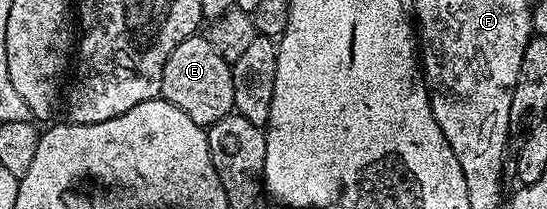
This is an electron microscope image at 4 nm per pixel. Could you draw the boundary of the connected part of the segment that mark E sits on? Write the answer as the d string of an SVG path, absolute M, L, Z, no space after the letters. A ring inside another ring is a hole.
M195 34L180 42L172 54L168 54L168 62L164 62L164 78L162 79L161 99L172 102L192 122L209 126L220 122L220 118L234 112L232 98L232 66L212 47L209 38Z

